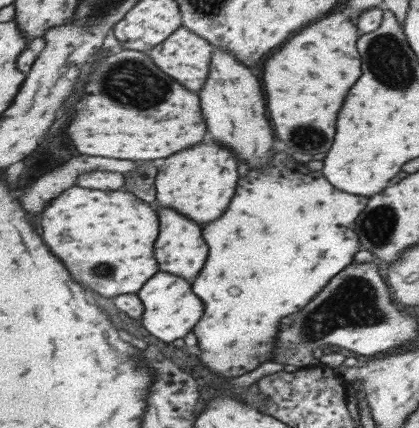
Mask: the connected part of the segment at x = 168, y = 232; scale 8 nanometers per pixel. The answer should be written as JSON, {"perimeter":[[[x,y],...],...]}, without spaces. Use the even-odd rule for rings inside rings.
{"perimeter":[[[170,209],[158,211],[160,229],[158,229],[158,239],[154,241],[154,259],[158,263],[158,271],[164,271],[188,281],[196,277],[198,271],[202,269],[202,263],[206,259],[206,245],[202,239],[201,227],[183,216]]]}

